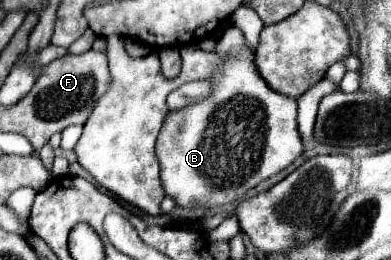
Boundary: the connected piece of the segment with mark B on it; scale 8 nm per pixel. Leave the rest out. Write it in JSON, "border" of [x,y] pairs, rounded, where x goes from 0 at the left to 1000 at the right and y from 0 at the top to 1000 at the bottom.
{"border":[[[586,100],[560,146],[550,200],[596,208],[596,231],[575,238],[540,300],[550,315],[550,354],[504,400],[437,431],[407,515],[402,608],[412,631],[417,731],[468,800],[586,785],[616,762],[668,692],[734,646],[775,585],[775,538],[760,492],[760,385],[693,346],[652,269],[647,200],[621,177],[621,123],[606,100]]]}

